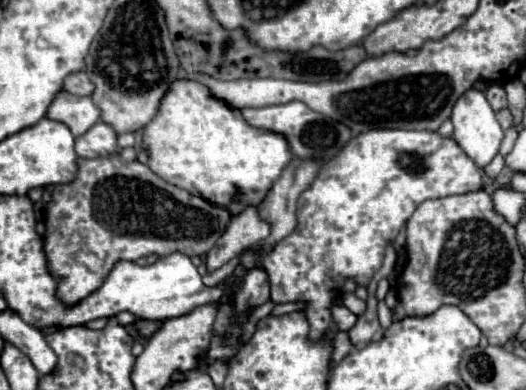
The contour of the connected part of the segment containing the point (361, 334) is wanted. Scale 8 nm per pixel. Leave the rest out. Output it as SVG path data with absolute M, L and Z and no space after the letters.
M368 298L366 300L367 302L367 309L366 314L362 314L360 316L360 320L358 320L358 324L350 330L350 340L358 346L358 344L366 344L366 342L372 342L372 340L378 340L378 338L382 338L382 328L380 326L378 317L377 317L377 304L378 301L376 299L376 304L372 304L372 302L368 302Z

